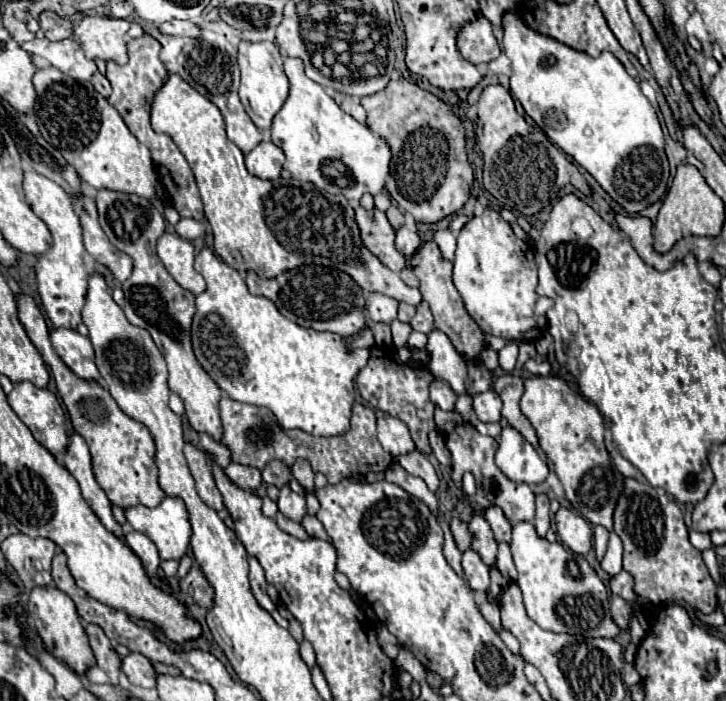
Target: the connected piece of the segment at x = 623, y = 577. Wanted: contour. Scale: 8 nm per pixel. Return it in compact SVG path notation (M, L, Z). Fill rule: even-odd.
M620 571L616 577L612 577L610 587L612 587L614 595L620 595L620 597L624 597L628 601L632 601L636 597L634 591L632 591L632 575L626 573L626 571Z

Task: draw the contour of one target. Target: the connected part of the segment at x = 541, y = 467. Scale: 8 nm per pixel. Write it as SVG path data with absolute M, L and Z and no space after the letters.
M502 429L498 445L500 447L496 451L496 465L506 477L526 485L538 485L546 481L550 473L546 461L516 429Z

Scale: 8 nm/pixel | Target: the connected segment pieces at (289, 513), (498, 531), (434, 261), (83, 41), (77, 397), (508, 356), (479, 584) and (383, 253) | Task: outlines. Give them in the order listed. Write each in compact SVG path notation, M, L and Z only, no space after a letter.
M284 485L284 487L280 489L278 509L280 509L280 513L284 513L288 519L292 519L292 521L302 521L302 517L306 515L304 495L294 493L288 485Z
M490 507L484 511L484 517L486 521L490 523L490 529L494 533L494 539L496 543L502 543L502 541L510 541L510 535L512 535L512 525L510 521L504 517L504 513L498 509L498 507Z
M430 241L430 243L424 243L418 249L418 253L412 257L410 265L412 265L416 277L420 279L420 293L424 297L424 301L430 305L430 311L434 315L434 327L438 331L446 333L460 353L464 353L468 357L478 357L480 351L486 347L486 341L484 341L484 335L482 335L480 327L468 315L468 311L462 303L462 297L460 297L458 289L452 283L452 263L446 261L440 255L438 245L434 241Z
M88 15L74 29L72 39L82 47L88 59L98 57L102 61L116 61L118 65L124 65L128 61L126 55L128 29L130 23L124 19Z
M30 295L18 297L18 315L20 315L20 321L22 321L30 341L40 351L46 365L52 369L58 393L70 413L72 427L88 443L90 453L92 453L96 481L106 491L108 499L112 503L120 505L122 509L134 507L134 505L156 507L164 499L166 493L158 485L158 469L156 469L156 461L154 461L156 447L154 447L150 431L142 423L124 415L104 385L92 383L92 381L82 381L80 377L74 377L74 373L70 373L70 369L54 353L54 349L50 345L46 319Z
M508 343L504 345L500 351L498 351L498 365L504 369L504 371L514 371L516 367L516 359L518 359L518 345L516 343Z
M468 549L462 557L462 567L464 567L470 589L476 593L486 593L490 587L490 573L488 573L488 567L478 557L478 553Z
M360 205L354 211L360 227L360 237L366 249L370 249L370 253L374 253L388 269L392 269L394 273L400 273L406 265L406 259L394 247L394 229L388 223L386 213L378 209L368 211Z

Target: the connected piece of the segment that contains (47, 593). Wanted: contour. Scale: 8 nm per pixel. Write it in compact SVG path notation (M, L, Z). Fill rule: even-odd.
M54 585L32 587L28 593L28 615L34 619L36 631L42 639L42 643L52 651L52 655L62 659L78 675L82 675L88 667L92 667L96 663L92 649L90 649L90 643L88 643L88 637L86 637L86 631L84 631L82 621L76 613L76 607L66 593L62 593Z

